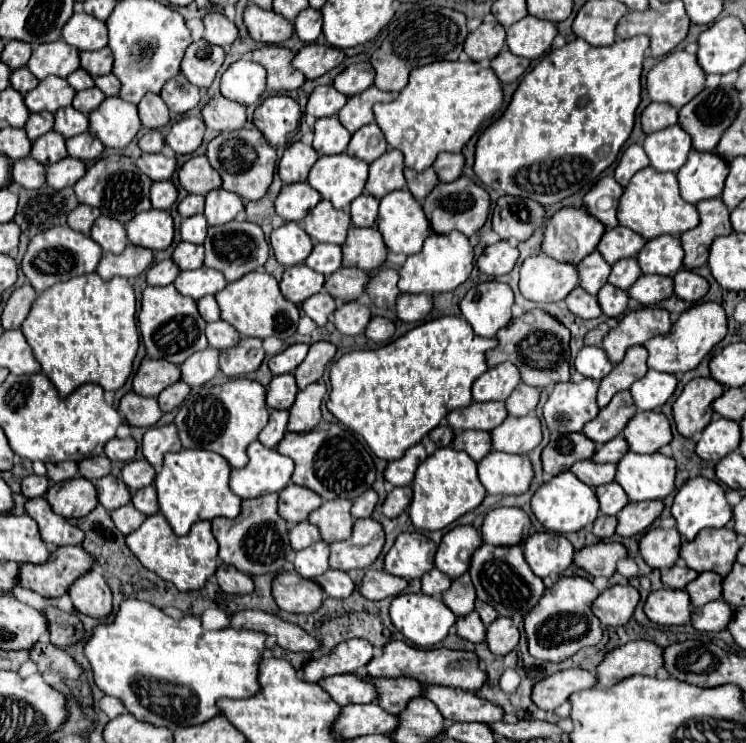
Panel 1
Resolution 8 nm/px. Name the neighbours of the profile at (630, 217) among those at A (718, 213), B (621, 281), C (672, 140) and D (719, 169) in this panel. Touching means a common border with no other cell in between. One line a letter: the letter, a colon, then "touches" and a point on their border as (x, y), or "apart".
A: touches (693, 227)
B: apart
C: touches (662, 171)
D: touches (680, 192)

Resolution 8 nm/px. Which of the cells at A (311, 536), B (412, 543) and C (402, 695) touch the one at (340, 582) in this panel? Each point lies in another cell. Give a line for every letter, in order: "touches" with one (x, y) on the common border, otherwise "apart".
A: apart
B: apart
C: apart

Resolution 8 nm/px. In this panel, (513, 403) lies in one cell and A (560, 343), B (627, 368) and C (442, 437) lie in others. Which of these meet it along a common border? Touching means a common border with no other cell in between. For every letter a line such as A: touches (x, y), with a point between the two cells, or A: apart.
A: touches (530, 385)
B: apart
C: apart

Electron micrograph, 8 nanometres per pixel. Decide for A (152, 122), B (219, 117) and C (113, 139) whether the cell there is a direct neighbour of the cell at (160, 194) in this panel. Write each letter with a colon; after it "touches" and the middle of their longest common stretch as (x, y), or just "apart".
A: apart
B: apart
C: apart

